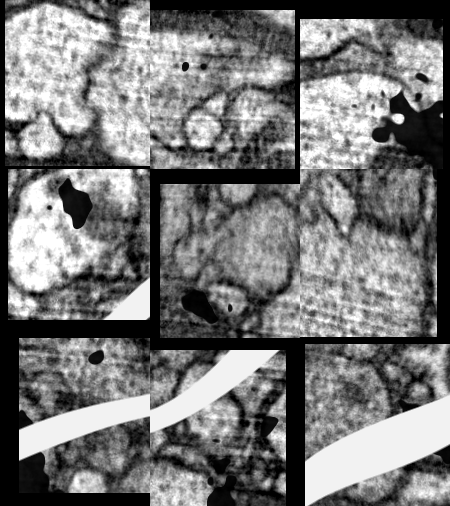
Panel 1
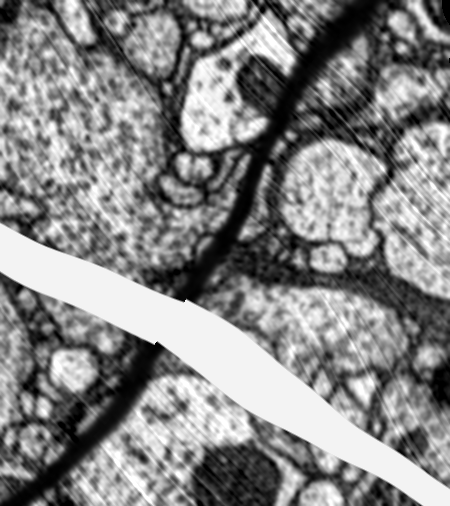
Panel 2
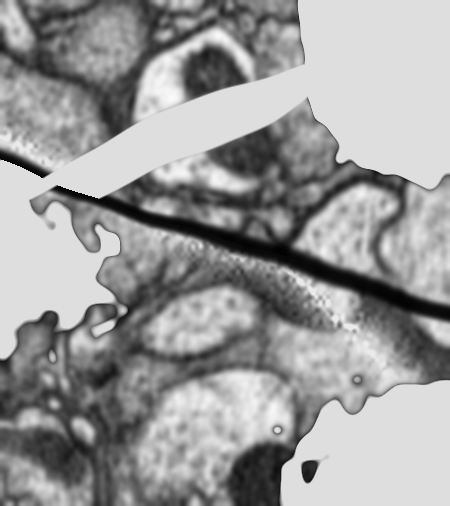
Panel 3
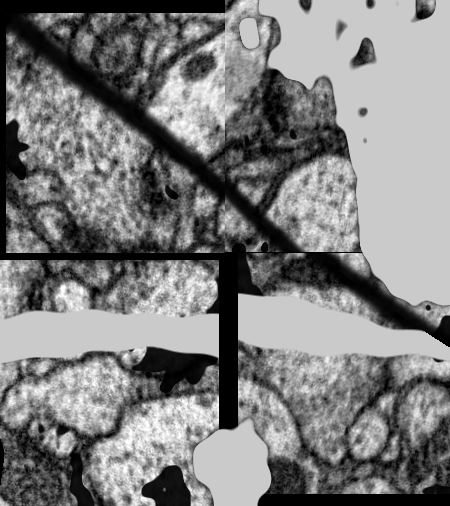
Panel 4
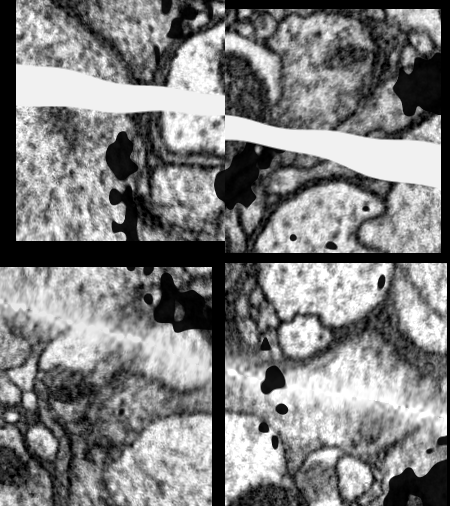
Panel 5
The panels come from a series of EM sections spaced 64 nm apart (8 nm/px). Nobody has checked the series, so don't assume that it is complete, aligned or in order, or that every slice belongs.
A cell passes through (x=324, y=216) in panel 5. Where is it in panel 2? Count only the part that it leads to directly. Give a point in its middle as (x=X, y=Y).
(x=329, y=200)

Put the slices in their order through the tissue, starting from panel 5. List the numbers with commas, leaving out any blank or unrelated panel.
5, 3, 2, 1, 4

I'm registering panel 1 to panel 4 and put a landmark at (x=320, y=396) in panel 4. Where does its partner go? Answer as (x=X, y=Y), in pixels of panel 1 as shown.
(x=153, y=88)

